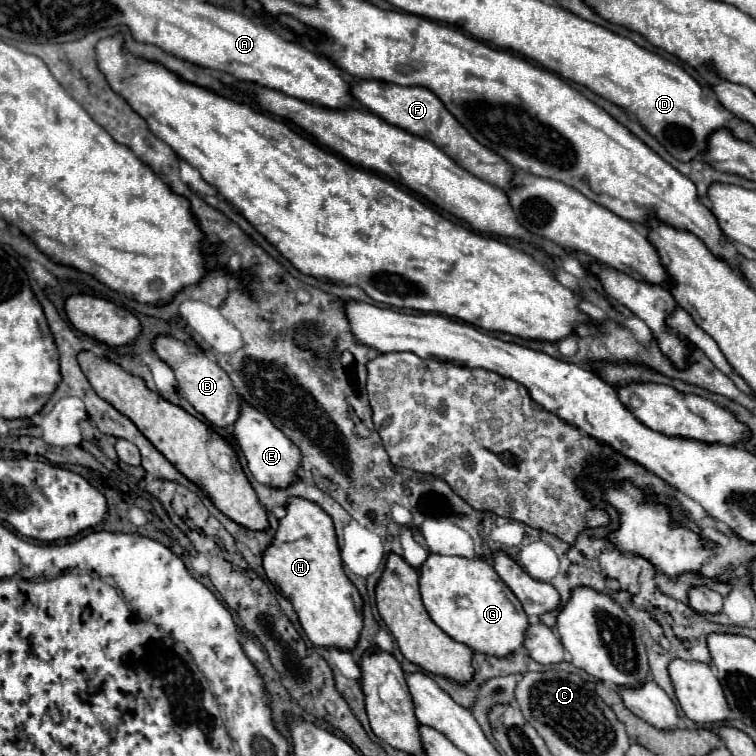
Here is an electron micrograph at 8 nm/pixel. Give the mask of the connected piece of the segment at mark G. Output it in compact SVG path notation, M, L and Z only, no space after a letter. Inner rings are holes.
M429 554L419 570L419 584L423 604L431 620L455 642L469 646L475 654L489 654L507 658L523 648L525 632L529 628L527 614L517 596L501 582L499 574L485 560ZM455 598L469 598L469 606L461 608Z

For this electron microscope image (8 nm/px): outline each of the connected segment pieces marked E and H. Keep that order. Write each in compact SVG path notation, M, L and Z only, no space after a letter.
M243 402L241 406L241 418L235 422L233 426L235 438L247 458L249 470L255 476L255 480L263 486L269 488L289 488L293 482L299 480L299 466L301 466L301 452L299 448L285 438L285 434L281 434L281 430L277 430L269 418L265 418L265 414L253 410L247 402Z
M291 498L287 516L279 520L273 544L263 554L267 578L293 604L307 638L321 648L353 650L363 630L363 598L347 578L339 554L333 520L317 504Z

